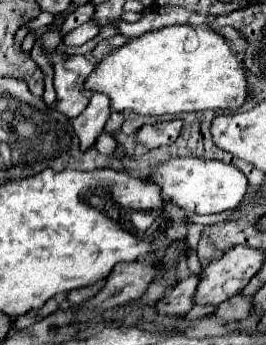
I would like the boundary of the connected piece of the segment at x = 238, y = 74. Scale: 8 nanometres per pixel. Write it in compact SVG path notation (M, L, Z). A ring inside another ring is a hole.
M167 26L131 38L129 44L113 48L83 82L87 92L103 92L111 100L113 112L135 112L143 116L173 116L199 110L235 110L247 98L247 78L241 58L231 52L223 36L207 26Z

